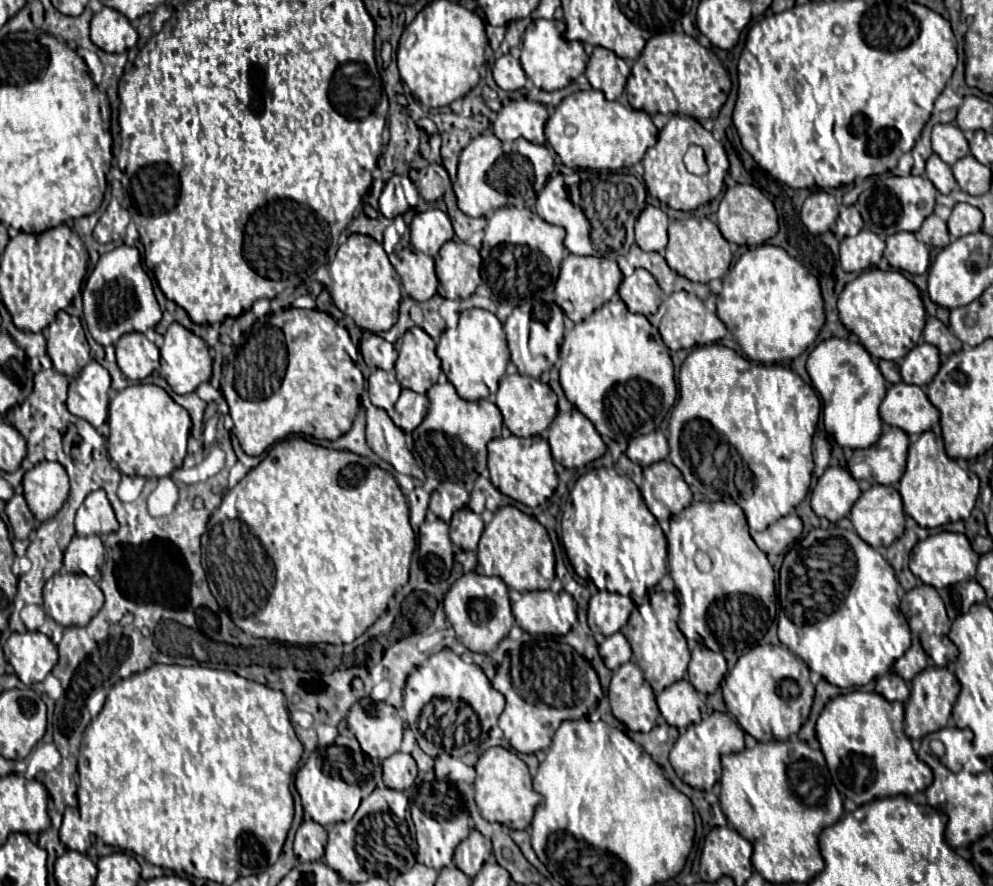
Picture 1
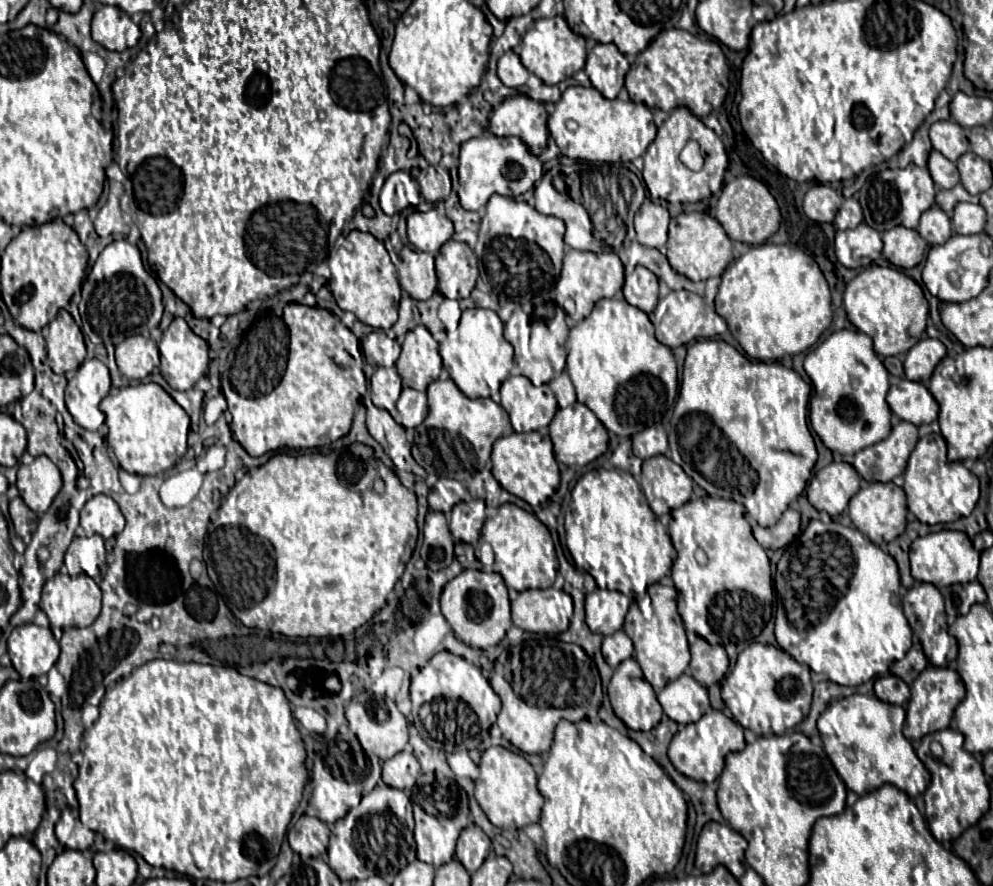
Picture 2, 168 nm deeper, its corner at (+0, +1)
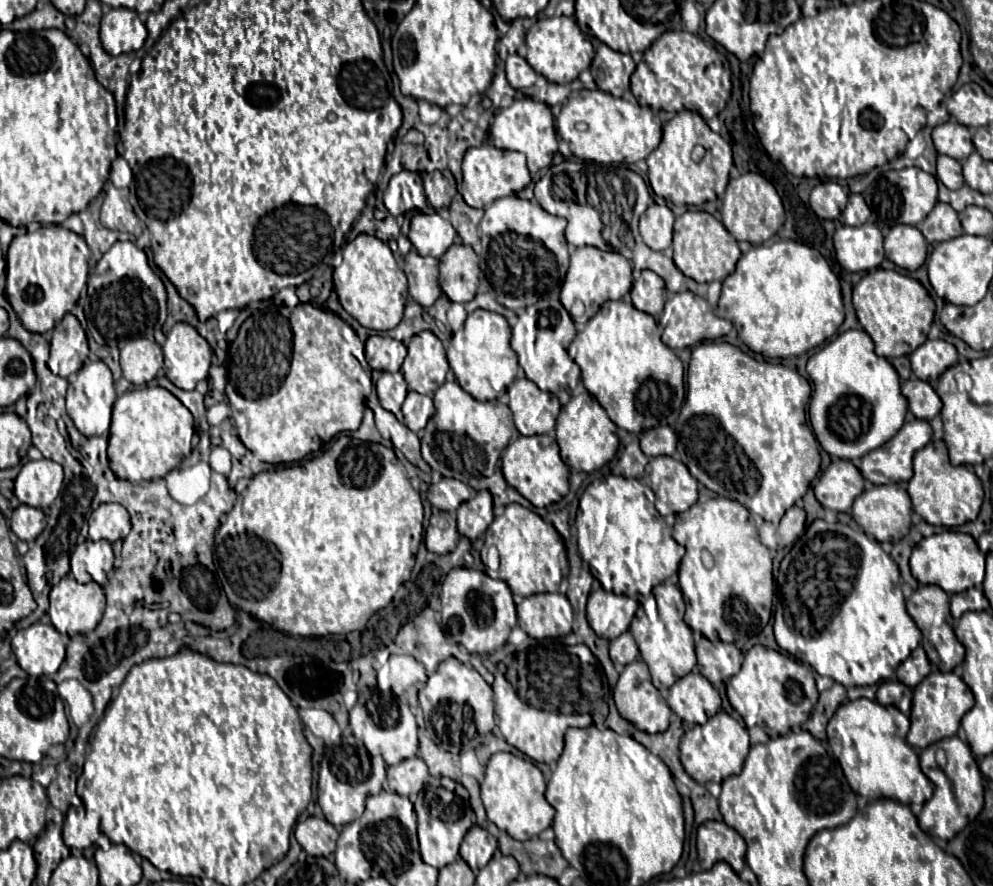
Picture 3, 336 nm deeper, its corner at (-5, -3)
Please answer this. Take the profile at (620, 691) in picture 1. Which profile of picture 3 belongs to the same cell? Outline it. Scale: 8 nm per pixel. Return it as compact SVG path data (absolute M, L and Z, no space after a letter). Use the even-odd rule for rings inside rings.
M636 659L632 663L628 663L624 667L624 671L620 673L620 679L614 687L614 703L620 711L620 715L630 721L632 725L636 725L640 731L646 731L646 733L662 733L668 729L670 725L670 707L666 703L666 699L660 695L660 691L652 685L650 681L650 673L648 673L648 667L642 659Z

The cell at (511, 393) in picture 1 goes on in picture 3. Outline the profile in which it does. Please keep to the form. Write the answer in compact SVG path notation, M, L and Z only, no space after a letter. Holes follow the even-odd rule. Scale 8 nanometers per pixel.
M516 379L508 395L514 425L522 435L542 435L554 429L562 407L556 395L540 391L530 379Z

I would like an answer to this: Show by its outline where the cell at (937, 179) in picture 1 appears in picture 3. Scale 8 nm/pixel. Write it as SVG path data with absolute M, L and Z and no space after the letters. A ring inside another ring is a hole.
M938 155L938 179L948 189L960 189L964 185L964 175L962 175L960 161L956 161L948 155Z

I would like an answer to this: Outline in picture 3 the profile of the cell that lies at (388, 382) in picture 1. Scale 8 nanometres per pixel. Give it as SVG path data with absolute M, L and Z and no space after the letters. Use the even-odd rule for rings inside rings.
M382 373L380 379L376 381L376 393L378 393L380 405L392 411L402 421L402 403L408 393L407 383L402 373Z

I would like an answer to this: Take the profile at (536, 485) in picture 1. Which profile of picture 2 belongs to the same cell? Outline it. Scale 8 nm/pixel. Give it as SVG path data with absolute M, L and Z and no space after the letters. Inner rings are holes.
M539 431L511 433L509 437L497 439L493 443L491 461L493 477L499 481L499 485L533 507L548 502L559 487L559 467L553 457L551 439L549 435L543 435Z

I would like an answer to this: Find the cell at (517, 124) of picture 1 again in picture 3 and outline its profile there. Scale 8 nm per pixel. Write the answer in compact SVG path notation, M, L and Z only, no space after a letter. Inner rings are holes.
M530 97L514 99L514 103L510 107L498 109L494 115L494 123L490 127L490 137L492 137L494 147L498 147L498 149L524 153L526 161L528 161L528 171L532 175L536 175L540 169L548 167L552 163L554 153L558 151L554 117L552 117L550 107L540 101L534 101Z

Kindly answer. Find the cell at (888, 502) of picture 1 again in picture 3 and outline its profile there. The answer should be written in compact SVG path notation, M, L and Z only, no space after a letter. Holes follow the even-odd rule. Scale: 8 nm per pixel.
M876 485L870 491L864 491L860 497L856 497L852 505L852 517L854 521L864 529L864 533L872 535L876 541L900 541L908 529L910 529L910 515L912 515L912 503L910 495L898 485Z

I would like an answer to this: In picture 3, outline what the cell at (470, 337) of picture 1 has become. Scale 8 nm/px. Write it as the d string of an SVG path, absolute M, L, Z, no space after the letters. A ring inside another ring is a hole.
M476 309L464 323L464 340L453 335L446 355L460 387L478 401L492 401L506 395L519 369L518 357L510 347L510 325L498 313ZM466 343L466 344L465 344Z

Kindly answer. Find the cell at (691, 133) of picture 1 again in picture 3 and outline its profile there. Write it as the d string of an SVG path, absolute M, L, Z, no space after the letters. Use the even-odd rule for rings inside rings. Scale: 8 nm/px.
M686 109L676 113L664 125L664 135L660 145L646 159L648 181L652 191L674 205L700 207L706 201L714 201L717 197L722 197L728 185L729 172L733 165L732 148L728 141L709 128L707 121L704 121L698 113ZM698 144L706 150L705 157L700 163L692 161L690 157L692 147Z

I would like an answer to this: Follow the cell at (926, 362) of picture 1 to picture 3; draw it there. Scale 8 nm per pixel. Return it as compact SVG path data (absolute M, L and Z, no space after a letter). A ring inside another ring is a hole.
M926 341L916 351L910 353L912 373L928 383L936 383L936 379L948 369L958 363L958 351L948 341Z

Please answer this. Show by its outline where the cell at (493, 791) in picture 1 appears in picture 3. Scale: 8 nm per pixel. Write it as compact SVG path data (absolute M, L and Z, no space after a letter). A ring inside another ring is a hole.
M494 753L490 757L486 765L486 779L482 781L482 803L486 807L488 819L512 839L528 841L552 825L554 807L546 801L544 791L544 775L532 761L512 753Z

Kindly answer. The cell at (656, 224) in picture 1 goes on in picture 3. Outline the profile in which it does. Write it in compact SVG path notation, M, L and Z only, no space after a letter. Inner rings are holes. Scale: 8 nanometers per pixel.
M652 203L640 217L640 235L650 249L666 251L672 245L674 213L666 205Z

